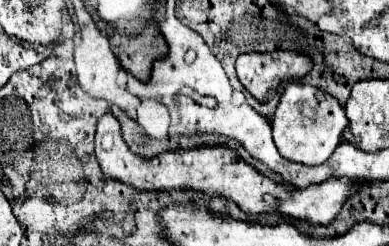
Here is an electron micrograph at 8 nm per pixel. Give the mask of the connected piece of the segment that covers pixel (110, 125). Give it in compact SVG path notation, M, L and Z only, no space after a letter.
M104 115L98 121L96 129L96 159L104 175L126 183L134 189L142 191L160 191L160 189L194 189L216 197L226 197L234 201L244 213L260 215L260 213L282 213L286 217L306 221L312 225L324 225L334 221L342 203L356 193L358 181L344 179L328 179L320 185L312 185L308 189L286 189L276 185L272 179L260 175L254 167L242 161L234 151L226 147L202 147L192 151L170 151L162 153L154 159L142 159L134 155L120 135L120 125L112 115Z

